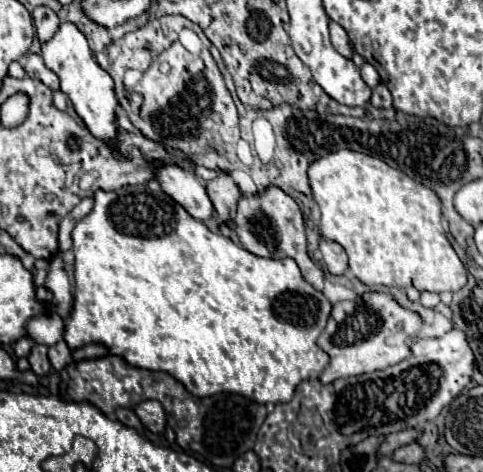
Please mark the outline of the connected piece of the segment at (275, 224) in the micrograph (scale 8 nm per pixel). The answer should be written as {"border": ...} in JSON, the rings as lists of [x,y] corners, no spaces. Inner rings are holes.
{"border":[[[267,187],[263,193],[257,193],[253,197],[241,197],[235,217],[235,231],[241,239],[241,245],[259,257],[269,259],[283,259],[291,257],[299,265],[303,277],[319,291],[323,291],[325,285],[325,273],[311,261],[307,255],[307,239],[305,239],[305,225],[301,211],[293,197],[283,193],[277,187]]]}

